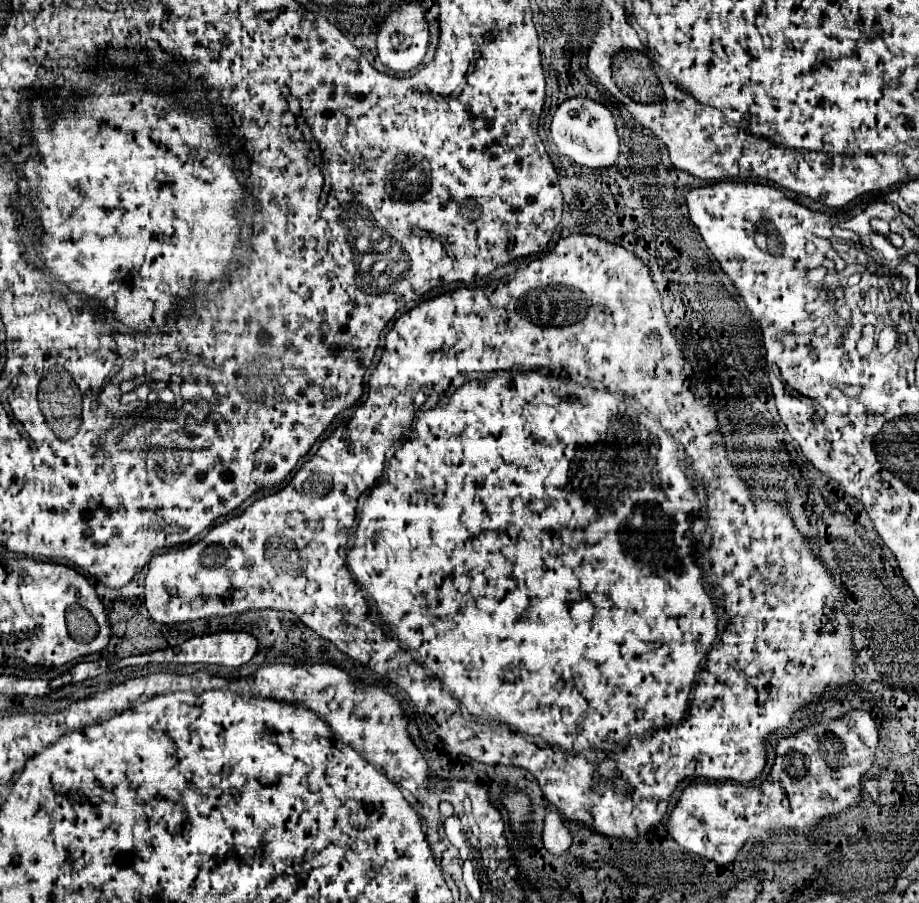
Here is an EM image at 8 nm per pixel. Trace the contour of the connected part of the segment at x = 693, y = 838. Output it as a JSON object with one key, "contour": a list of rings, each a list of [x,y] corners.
{"contour":[[[850,710],[842,718],[828,724],[806,726],[800,732],[778,740],[772,770],[766,780],[756,784],[732,784],[732,782],[692,782],[682,790],[678,804],[674,806],[666,832],[684,850],[708,858],[716,864],[734,862],[742,844],[770,840],[770,830],[796,830],[806,834],[810,826],[818,824],[824,816],[838,814],[860,802],[860,778],[872,766],[878,748],[878,730],[872,716],[866,710]]]}

